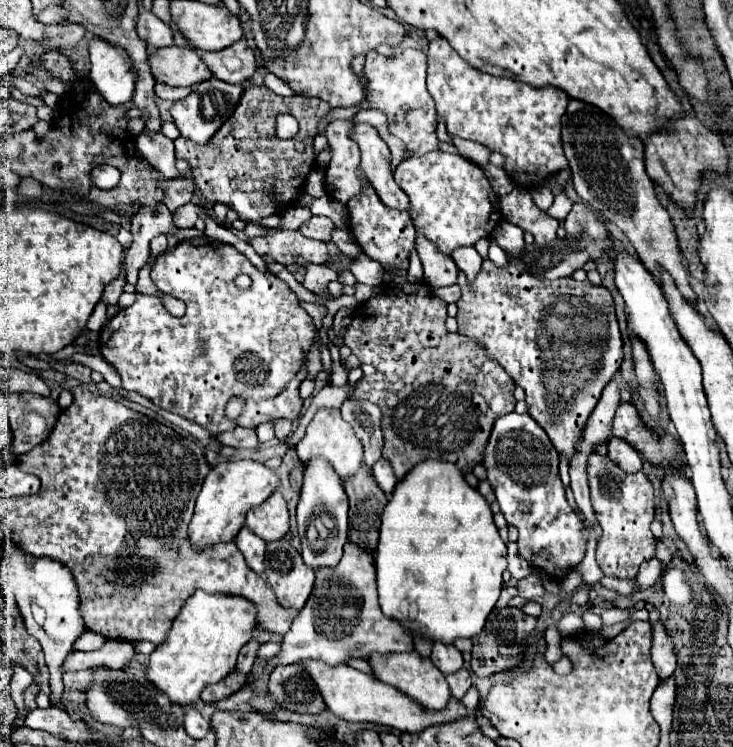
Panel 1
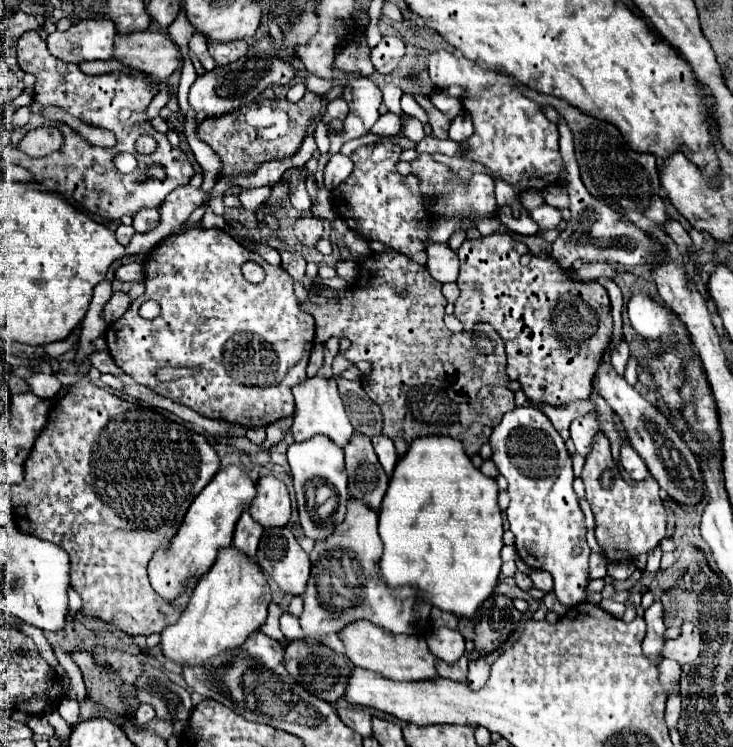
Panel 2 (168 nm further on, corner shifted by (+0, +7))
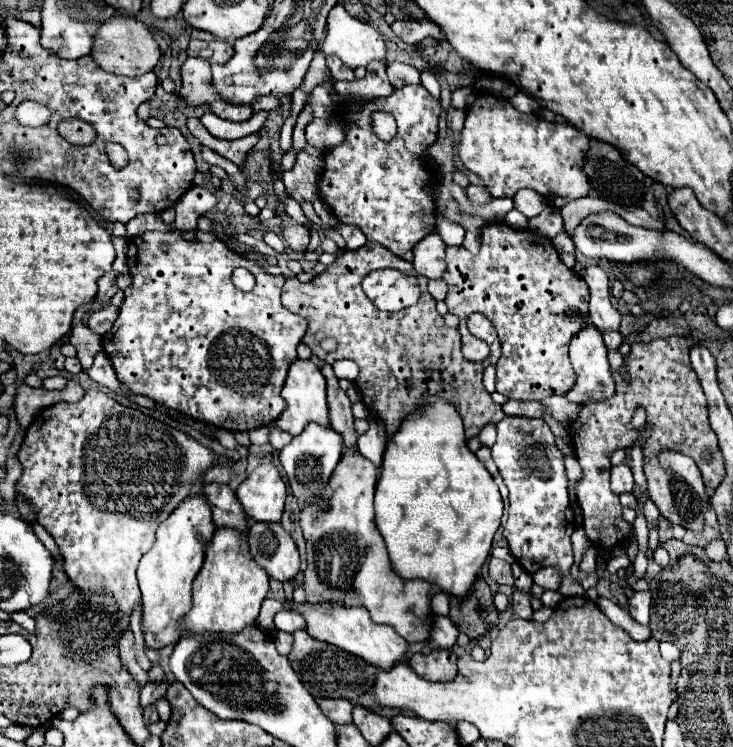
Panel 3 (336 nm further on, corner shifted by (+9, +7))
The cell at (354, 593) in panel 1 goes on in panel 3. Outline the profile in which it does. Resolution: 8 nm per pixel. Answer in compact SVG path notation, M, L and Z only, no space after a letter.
M345 452L329 486L323 490L329 510L323 512L317 506L303 506L301 528L307 542L303 588L307 602L367 608L377 624L393 626L407 642L423 642L433 622L427 604L439 588L425 580L403 580L391 572L385 542L373 520L375 482L377 468L359 452Z

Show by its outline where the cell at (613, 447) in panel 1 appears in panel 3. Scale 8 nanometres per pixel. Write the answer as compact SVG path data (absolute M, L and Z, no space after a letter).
M617 464L611 468L611 488L615 494L629 492L629 472L631 468L627 464Z

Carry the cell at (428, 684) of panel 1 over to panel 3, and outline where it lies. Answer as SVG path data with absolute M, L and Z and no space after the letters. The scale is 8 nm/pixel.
M285 602L285 608L299 612L307 622L307 632L315 640L333 644L345 652L351 652L353 656L365 660L367 664L377 666L379 670L391 670L399 662L405 660L409 642L389 626L381 626L371 620L369 612L365 608L343 608L337 604L295 604Z

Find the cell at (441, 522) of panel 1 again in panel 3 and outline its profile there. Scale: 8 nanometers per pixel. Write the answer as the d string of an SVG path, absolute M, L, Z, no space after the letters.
M431 400L421 412L415 412L387 442L381 476L375 488L375 524L381 532L391 568L405 580L425 580L439 586L449 596L467 596L473 580L479 576L489 552L493 534L501 524L503 500L487 468L467 448L463 422L457 410L445 400Z

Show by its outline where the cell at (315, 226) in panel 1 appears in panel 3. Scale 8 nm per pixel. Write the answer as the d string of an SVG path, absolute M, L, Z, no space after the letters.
M295 224L295 226L285 226L283 228L283 238L287 242L287 246L291 250L299 250L305 252L309 246L309 228L303 224Z

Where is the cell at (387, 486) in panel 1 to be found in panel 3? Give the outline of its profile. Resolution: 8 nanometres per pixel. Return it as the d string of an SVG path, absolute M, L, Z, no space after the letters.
M369 414L369 420L371 420L371 426L363 436L359 436L357 448L367 460L371 460L379 468L383 462L383 452L387 448L387 434L381 420L377 420L373 414Z

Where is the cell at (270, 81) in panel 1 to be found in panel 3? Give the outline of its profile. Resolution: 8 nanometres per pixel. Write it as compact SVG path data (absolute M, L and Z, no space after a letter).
M385 60L371 62L366 68L366 76L363 80L355 80L351 84L349 82L335 82L333 88L343 98L349 98L349 96L355 96L355 98L391 96L395 88L391 86L385 68L387 68Z

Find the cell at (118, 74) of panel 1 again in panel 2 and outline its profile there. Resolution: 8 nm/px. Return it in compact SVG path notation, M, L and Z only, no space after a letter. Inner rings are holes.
M108 18L80 20L66 32L54 32L46 38L52 56L66 62L84 60L110 60L114 54L114 22ZM96 26L98 28L96 32Z

